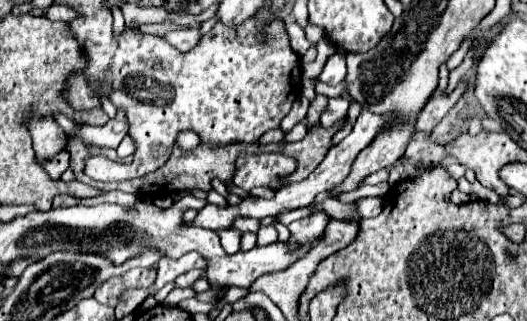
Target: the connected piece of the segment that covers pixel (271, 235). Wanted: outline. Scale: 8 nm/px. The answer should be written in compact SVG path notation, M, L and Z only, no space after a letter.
M269 225L269 227L259 227L259 231L257 231L257 245L269 245L269 243L273 243L273 241L277 241L277 231L275 231L275 227L273 227L273 225Z

